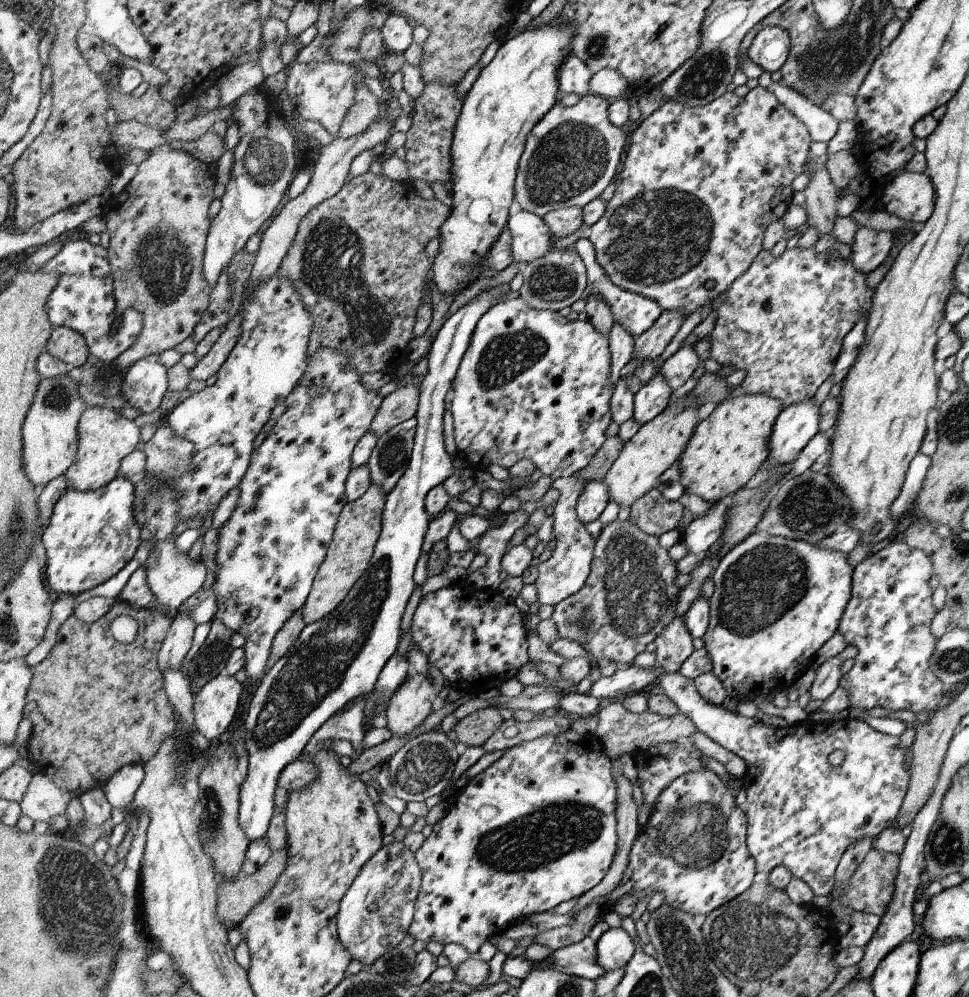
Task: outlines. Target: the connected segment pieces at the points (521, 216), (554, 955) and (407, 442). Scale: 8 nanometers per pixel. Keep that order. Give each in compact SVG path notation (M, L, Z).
M524 209L510 215L512 252L514 262L532 262L552 249L554 238L542 217Z
M588 936L580 942L553 951L545 958L545 964L562 974L594 981L606 973L597 963L595 944L595 940Z
M412 417L379 436L368 459L371 484L381 487L385 495L397 485L408 468L416 425L416 417Z

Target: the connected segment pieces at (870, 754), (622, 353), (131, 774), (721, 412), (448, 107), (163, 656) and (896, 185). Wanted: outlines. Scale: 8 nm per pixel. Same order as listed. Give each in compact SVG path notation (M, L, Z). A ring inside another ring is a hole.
M666 673L658 676L658 683L662 686L664 694L668 698L672 699L672 702L679 708L679 712L684 716L687 716L695 724L698 731L703 732L708 738L711 738L714 742L722 745L726 750L734 752L734 754L740 756L748 766L749 770L742 776L742 788L750 794L748 800L747 812L749 815L749 852L753 853L753 859L757 861L757 871L760 872L772 872L772 870L785 866L790 872L793 878L803 880L811 889L814 896L827 896L830 898L833 890L834 883L836 882L837 867L840 866L841 859L844 858L845 852L856 845L862 839L874 839L875 836L881 834L884 829L890 827L894 821L897 820L897 816L904 806L905 796L908 794L909 780L912 778L912 774L904 766L904 754L914 746L916 740L916 732L913 726L913 722L916 721L915 714L910 711L893 711L890 716L899 717L904 720L907 725L906 730L900 736L893 736L886 733L882 733L868 725L866 721L860 721L858 719L844 718L837 721L809 721L803 724L801 727L787 726L786 728L774 727L774 724L764 724L757 718L748 718L741 716L739 713L729 711L722 704L717 705L714 702L707 701L697 690L693 679L684 678L678 673ZM834 750L845 750L846 756L844 762L838 766L833 766L828 763L828 756L834 752Z
M616 322L609 332L608 339L612 356L612 366L610 367L609 375L615 389L627 364L630 364L633 358L635 341L633 336L629 332L626 332L626 328L618 325Z
M126 765L112 776L103 789L106 791L108 800L116 808L128 808L144 777L144 766Z
M736 392L719 403L705 420L698 423L688 446L681 453L679 471L685 492L696 494L706 502L717 503L740 491L748 480L766 464L769 456L769 438L783 408L785 406L781 400L768 396L766 393L748 395Z
M433 81L412 105L412 124L405 132L405 161L411 180L426 182L449 182L449 168L452 167L453 132L460 118L463 99L457 95L457 85L444 85Z
M177 612L172 619L172 626L157 654L157 667L164 673L182 669L181 663L190 650L194 629L197 626L185 613Z
M904 172L886 188L886 210L908 222L925 223L936 204L936 189L926 173Z

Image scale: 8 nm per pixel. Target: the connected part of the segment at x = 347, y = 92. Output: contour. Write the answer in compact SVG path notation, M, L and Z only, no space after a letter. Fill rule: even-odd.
M323 61L292 63L286 68L286 94L295 106L295 111L305 120L320 122L330 133L336 134L348 107L355 97L356 70L352 64Z

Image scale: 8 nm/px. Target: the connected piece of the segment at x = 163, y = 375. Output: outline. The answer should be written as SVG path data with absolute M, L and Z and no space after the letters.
M152 355L133 364L126 373L123 393L129 406L141 414L154 412L168 390L167 368Z

